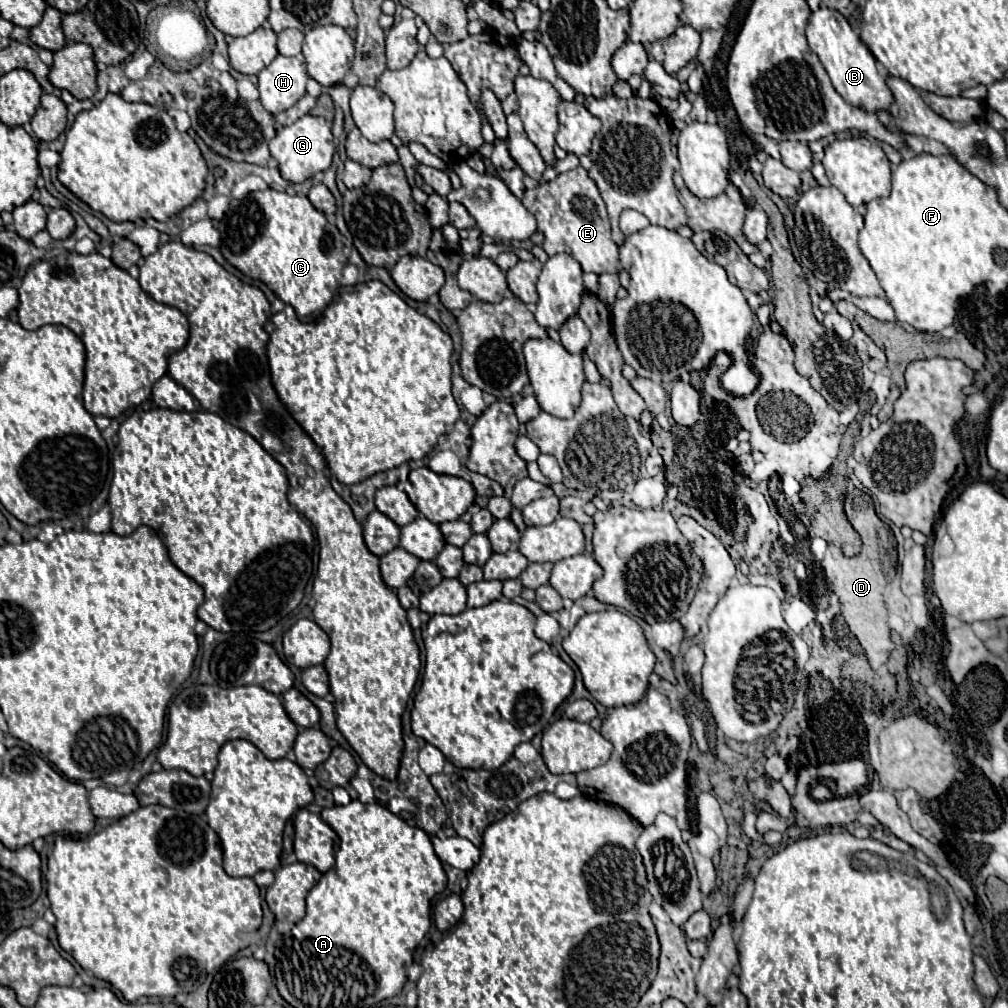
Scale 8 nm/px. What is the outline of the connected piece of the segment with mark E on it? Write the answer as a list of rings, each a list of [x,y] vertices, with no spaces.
[[[583,167],[561,173],[547,183],[531,183],[525,189],[523,205],[537,217],[537,231],[545,237],[541,247],[549,257],[565,251],[581,263],[585,273],[615,273],[619,269],[619,251],[611,239],[605,203]]]

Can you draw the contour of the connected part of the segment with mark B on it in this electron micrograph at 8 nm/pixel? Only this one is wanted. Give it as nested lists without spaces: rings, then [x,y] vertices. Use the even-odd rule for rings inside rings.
[[[819,7],[817,11],[813,11],[809,15],[805,33],[807,33],[807,41],[809,41],[811,51],[819,57],[821,65],[829,73],[835,91],[847,103],[861,107],[865,111],[871,111],[871,113],[875,113],[879,109],[889,109],[891,91],[889,91],[883,75],[879,75],[879,69],[877,69],[873,55],[861,43],[859,35],[851,29],[847,19],[839,11],[829,9],[829,7]]]

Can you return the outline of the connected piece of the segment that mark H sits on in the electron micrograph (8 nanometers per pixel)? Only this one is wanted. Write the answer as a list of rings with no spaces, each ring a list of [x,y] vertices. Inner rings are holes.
[[[277,55],[257,77],[261,105],[273,115],[293,107],[305,95],[305,83],[309,79],[305,63],[299,57],[285,55]]]

